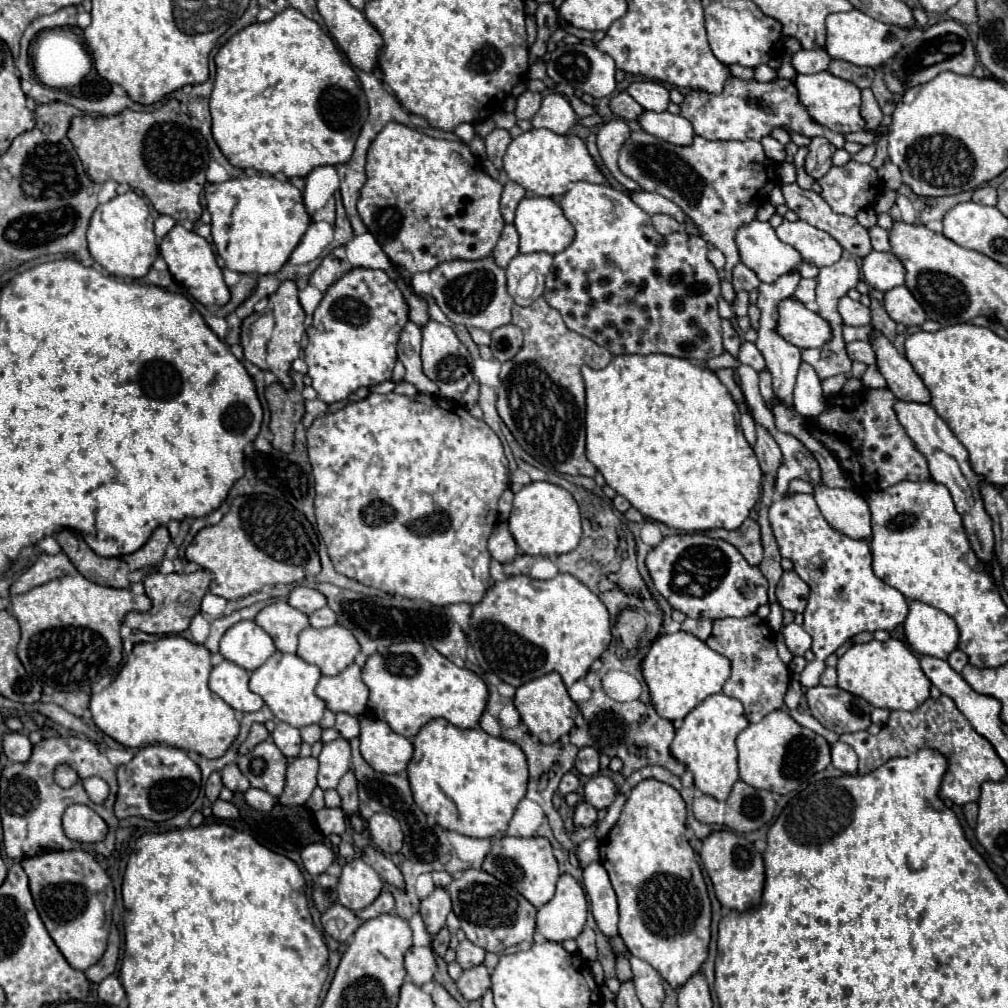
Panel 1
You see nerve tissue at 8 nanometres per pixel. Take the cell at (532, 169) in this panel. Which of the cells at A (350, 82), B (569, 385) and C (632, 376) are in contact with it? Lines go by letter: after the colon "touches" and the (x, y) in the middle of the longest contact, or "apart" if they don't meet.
A: apart
B: apart
C: apart

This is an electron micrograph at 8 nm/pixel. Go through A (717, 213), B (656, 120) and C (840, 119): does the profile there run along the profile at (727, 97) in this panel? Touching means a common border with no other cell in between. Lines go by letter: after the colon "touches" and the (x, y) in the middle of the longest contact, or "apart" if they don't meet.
A: touches (726, 140)
B: touches (688, 121)
C: touches (810, 114)

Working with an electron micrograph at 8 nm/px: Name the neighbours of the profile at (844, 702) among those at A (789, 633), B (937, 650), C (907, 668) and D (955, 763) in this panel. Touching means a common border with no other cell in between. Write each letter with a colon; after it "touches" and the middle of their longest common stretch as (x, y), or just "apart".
A: apart
B: apart
C: touches (856, 695)
D: touches (852, 732)

